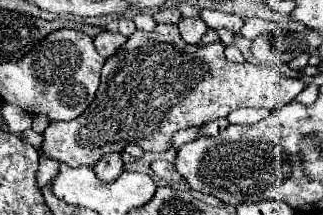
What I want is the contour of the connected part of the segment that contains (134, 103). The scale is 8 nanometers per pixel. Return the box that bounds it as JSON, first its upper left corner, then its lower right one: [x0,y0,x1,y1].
[40,23,306,167]

